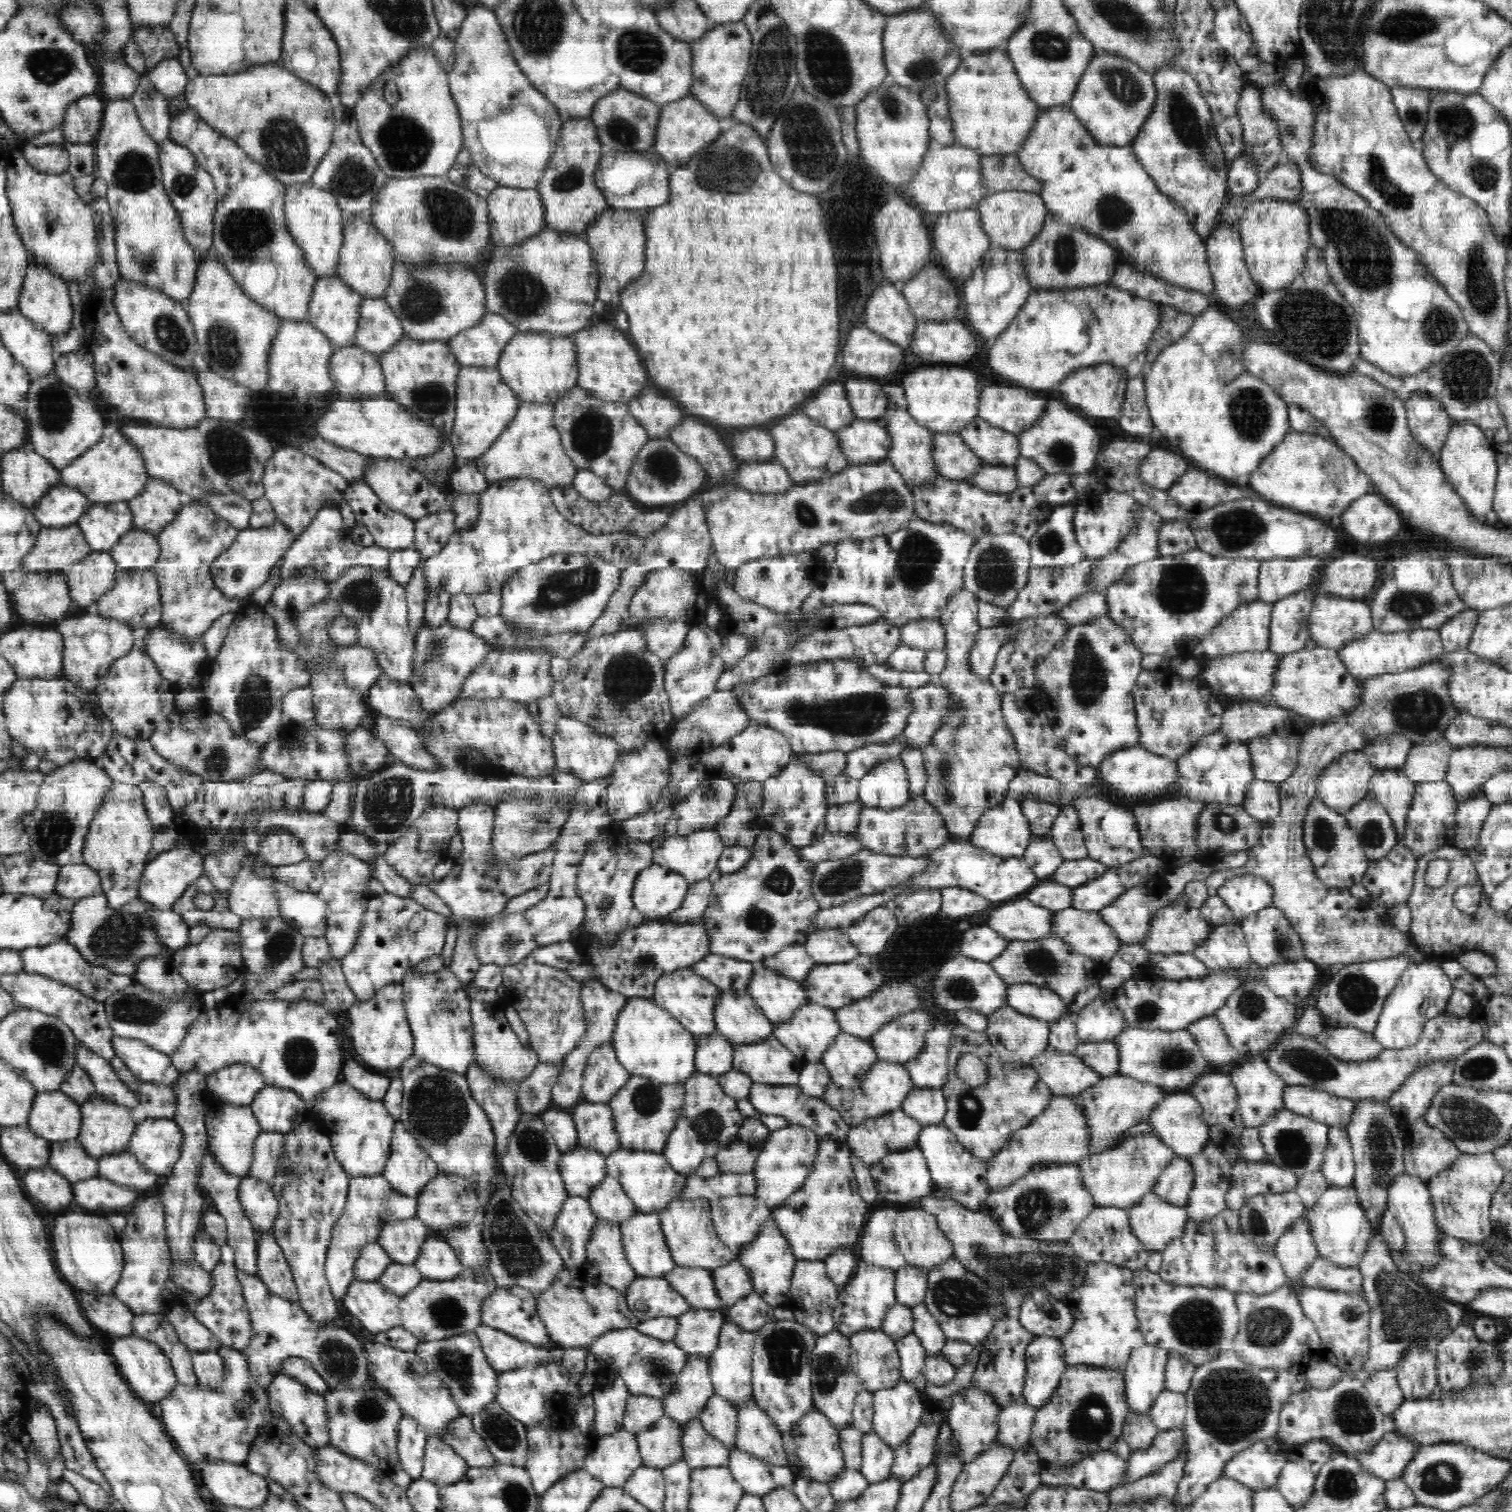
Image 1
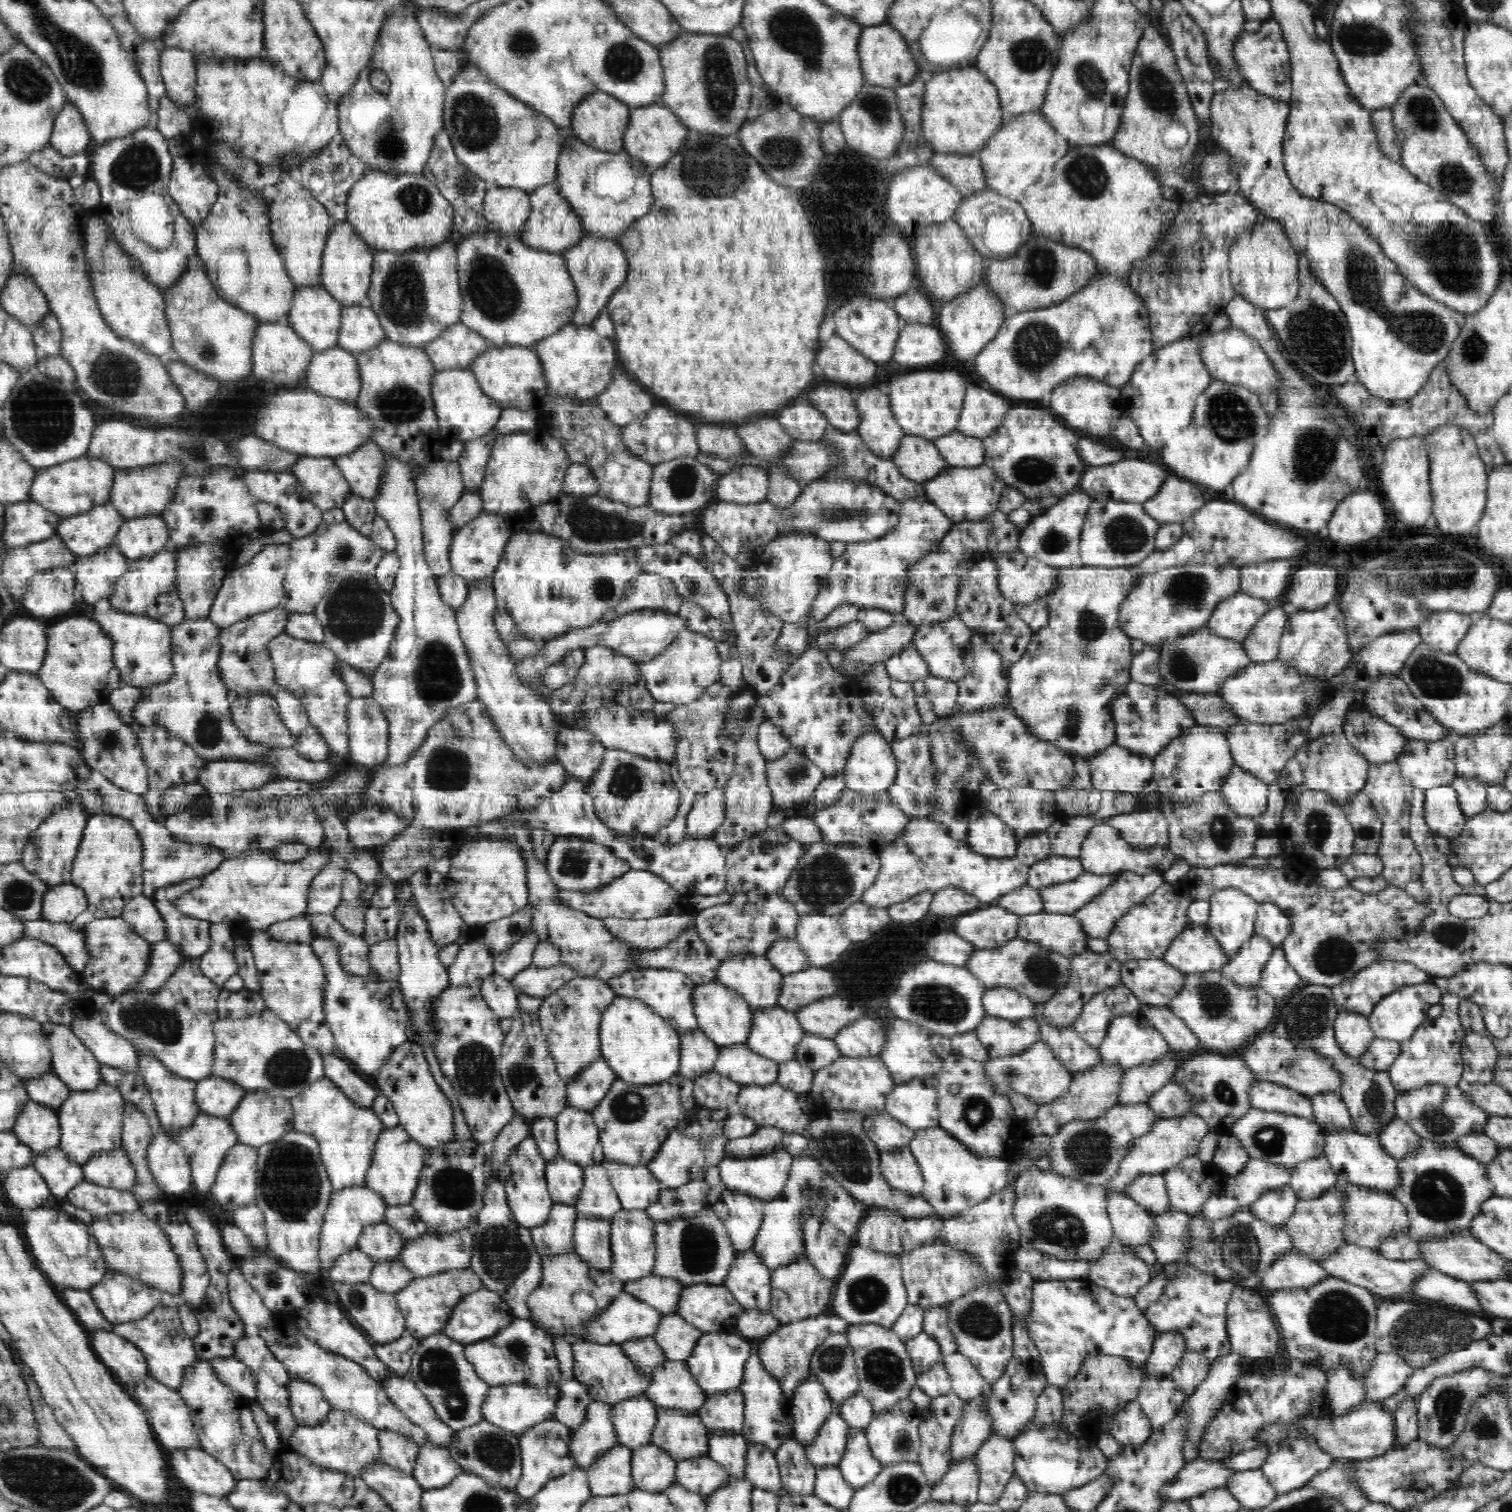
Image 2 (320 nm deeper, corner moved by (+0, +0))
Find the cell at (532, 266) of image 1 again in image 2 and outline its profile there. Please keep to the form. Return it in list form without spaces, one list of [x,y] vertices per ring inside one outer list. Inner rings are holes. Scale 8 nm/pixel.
[[[500,234],[467,237],[458,244],[456,250],[463,300],[461,323],[483,336],[494,347],[534,346],[539,340],[557,333],[571,322],[576,312],[578,295],[563,253],[542,252],[526,246],[518,236],[507,237]]]

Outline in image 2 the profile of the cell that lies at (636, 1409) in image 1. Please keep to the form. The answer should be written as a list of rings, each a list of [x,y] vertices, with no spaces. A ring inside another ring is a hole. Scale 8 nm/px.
[[[644,1395],[622,1400],[611,1406],[611,1421],[617,1444],[638,1449],[650,1443],[658,1407]]]

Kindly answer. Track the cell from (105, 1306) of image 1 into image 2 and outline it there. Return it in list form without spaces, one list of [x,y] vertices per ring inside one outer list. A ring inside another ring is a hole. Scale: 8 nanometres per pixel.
[[[64,1288],[59,1293],[63,1303],[74,1313],[80,1324],[90,1330],[100,1330],[100,1328],[112,1330],[114,1324],[102,1316],[89,1290]]]

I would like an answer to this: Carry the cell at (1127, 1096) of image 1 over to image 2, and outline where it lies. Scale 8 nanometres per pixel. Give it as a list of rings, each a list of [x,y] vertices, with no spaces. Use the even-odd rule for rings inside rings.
[[[1174,1054],[1156,1064],[1126,1069],[1118,1092],[1119,1104],[1146,1103],[1157,1090],[1171,1082],[1180,1063]]]

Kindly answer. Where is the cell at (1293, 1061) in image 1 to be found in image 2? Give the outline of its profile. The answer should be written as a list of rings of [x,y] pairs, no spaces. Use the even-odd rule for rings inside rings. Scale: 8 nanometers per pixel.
[[[1271,1031],[1262,1033],[1253,1043],[1241,1049],[1239,1055],[1257,1081],[1276,1083],[1308,1097],[1328,1091],[1338,1092],[1342,1084],[1342,1077],[1338,1075],[1338,1070],[1334,1069],[1330,1059],[1312,1050],[1296,1047]]]

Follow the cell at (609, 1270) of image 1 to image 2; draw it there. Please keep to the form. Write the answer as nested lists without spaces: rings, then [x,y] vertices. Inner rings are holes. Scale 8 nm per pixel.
[[[578,1215],[574,1223],[573,1243],[579,1254],[591,1267],[611,1270],[611,1224],[608,1219]]]

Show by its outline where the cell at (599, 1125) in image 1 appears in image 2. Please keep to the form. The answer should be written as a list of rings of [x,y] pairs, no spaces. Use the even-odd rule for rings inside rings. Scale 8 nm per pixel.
[[[567,1106],[554,1119],[559,1156],[570,1162],[578,1162],[582,1167],[601,1164],[605,1160],[600,1143],[600,1132],[590,1111]]]

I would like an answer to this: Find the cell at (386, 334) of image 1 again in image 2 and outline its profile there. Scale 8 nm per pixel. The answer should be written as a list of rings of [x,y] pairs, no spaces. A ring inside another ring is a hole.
[[[358,304],[342,307],[337,346],[354,354],[368,351],[388,340],[371,307]]]

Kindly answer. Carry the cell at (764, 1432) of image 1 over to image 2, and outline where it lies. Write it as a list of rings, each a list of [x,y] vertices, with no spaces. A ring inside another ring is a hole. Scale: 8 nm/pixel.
[[[756,1348],[750,1353],[739,1389],[744,1399],[744,1426],[741,1434],[747,1441],[776,1451],[785,1440],[794,1439],[791,1399],[784,1395],[778,1379],[774,1379],[774,1376],[762,1367]]]

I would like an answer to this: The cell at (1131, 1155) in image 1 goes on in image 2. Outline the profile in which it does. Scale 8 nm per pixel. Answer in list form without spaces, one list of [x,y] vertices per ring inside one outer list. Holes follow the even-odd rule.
[[[1190,1114],[1169,1119],[1160,1119],[1148,1134],[1133,1142],[1130,1152],[1121,1160],[1116,1176],[1106,1184],[1107,1190],[1124,1193],[1125,1188],[1137,1176],[1164,1173],[1180,1164],[1188,1156],[1197,1155],[1202,1138],[1209,1134],[1209,1126],[1201,1116]]]

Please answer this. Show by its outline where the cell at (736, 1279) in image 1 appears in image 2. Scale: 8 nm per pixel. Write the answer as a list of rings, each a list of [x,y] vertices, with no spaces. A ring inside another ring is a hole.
[[[690,1285],[682,1289],[677,1313],[703,1333],[736,1332],[742,1305],[723,1285]]]

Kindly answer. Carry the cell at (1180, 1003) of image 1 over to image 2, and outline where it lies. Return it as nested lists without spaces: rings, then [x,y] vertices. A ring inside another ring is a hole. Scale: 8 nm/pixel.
[[[1255,934],[1250,940],[1246,940],[1236,952],[1236,956],[1220,969],[1222,976],[1245,987],[1258,985],[1274,949],[1268,939]]]

